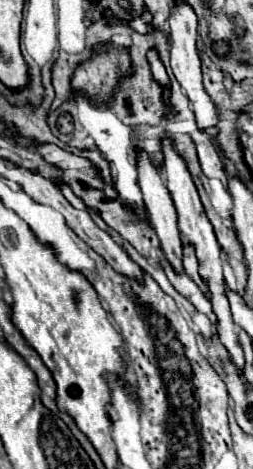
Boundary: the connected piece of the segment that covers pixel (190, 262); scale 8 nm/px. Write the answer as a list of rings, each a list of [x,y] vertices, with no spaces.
[[[183,243],[183,271],[203,291],[205,299],[211,301],[211,293],[207,291],[207,283],[205,283],[205,279],[199,273],[199,259],[195,255],[195,247],[191,247],[189,243]]]

